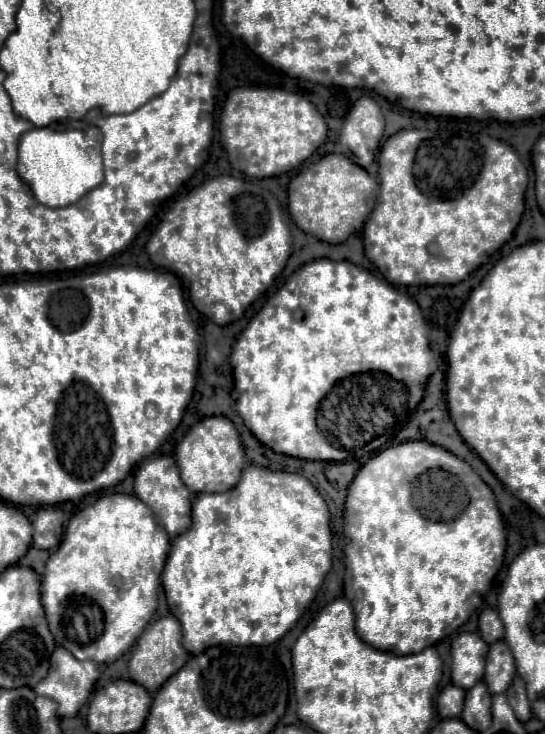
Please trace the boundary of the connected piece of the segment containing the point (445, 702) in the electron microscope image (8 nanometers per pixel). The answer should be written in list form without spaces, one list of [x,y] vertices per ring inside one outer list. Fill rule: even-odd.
[[[456,685],[444,687],[442,693],[438,695],[440,717],[460,717],[462,707],[464,707],[464,695],[466,695],[466,691]]]

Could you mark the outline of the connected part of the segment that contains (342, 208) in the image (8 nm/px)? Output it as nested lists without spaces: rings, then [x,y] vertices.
[[[324,155],[318,163],[310,165],[308,169],[304,169],[302,173],[298,173],[296,177],[292,177],[290,185],[288,185],[288,209],[290,209],[290,217],[294,219],[294,223],[314,235],[320,241],[326,243],[344,243],[354,231],[360,231],[364,225],[364,219],[368,217],[368,213],[374,209],[376,203],[376,193],[378,191],[378,183],[374,177],[370,177],[362,167],[358,167],[356,163],[352,163],[346,155]]]

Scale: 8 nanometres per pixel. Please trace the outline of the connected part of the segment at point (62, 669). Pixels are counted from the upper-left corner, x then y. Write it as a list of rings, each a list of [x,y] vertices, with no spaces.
[[[64,647],[52,653],[48,677],[40,681],[34,691],[58,703],[60,717],[74,717],[92,693],[100,673],[94,661],[78,661]]]

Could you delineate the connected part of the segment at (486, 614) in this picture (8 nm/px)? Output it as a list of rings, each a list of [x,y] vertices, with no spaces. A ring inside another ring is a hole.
[[[494,609],[482,611],[482,615],[478,619],[478,627],[480,627],[480,635],[488,643],[496,643],[504,637],[504,625],[502,625],[502,621]]]

